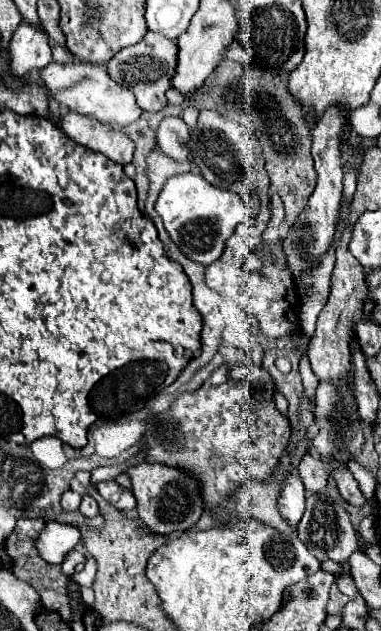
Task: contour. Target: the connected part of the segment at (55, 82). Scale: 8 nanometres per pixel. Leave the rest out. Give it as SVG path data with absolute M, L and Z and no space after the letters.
M48 63L44 69L40 69L40 77L50 89L52 97L62 105L68 107L70 111L76 111L86 117L94 117L100 123L112 125L112 127L126 127L138 115L142 109L136 103L136 97L130 89L114 83L114 79L108 75L108 69L104 65L92 65L92 63Z

